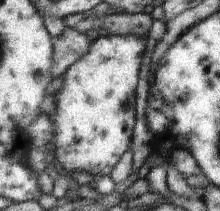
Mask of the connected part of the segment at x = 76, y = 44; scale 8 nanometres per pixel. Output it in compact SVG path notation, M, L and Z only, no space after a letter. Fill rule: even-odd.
M67 27L64 32L56 37L52 37L52 62L54 62L54 74L62 77L62 74L68 70L68 67L74 62L78 62L88 50L90 50L90 40L86 34L80 34L76 30Z

